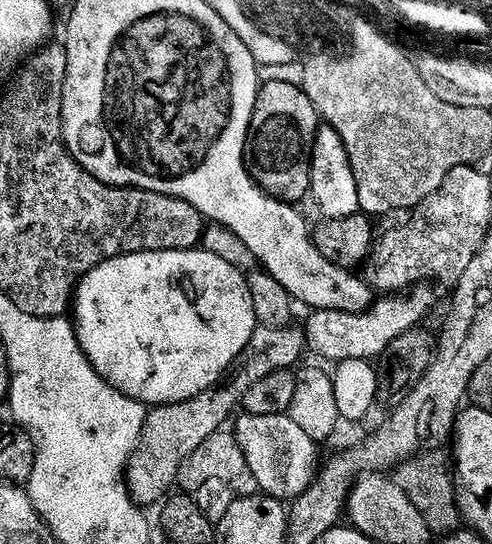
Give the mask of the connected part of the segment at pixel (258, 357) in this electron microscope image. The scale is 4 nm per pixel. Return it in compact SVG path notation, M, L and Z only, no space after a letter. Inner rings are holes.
M257 325L250 344L242 348L232 367L215 386L206 388L206 392L198 392L198 396L185 402L149 409L148 418L142 428L142 436L126 467L126 485L133 502L141 508L149 508L148 506L152 505L155 507L163 503L177 485L180 469L190 456L190 452L194 452L194 448L199 448L201 444L206 444L210 436L221 433L227 427L224 425L227 424L228 417L230 422L233 415L241 409L246 391L252 385L258 384L258 380L270 376L270 372L282 372L299 367L303 354L306 354L303 329L292 326L270 328Z

